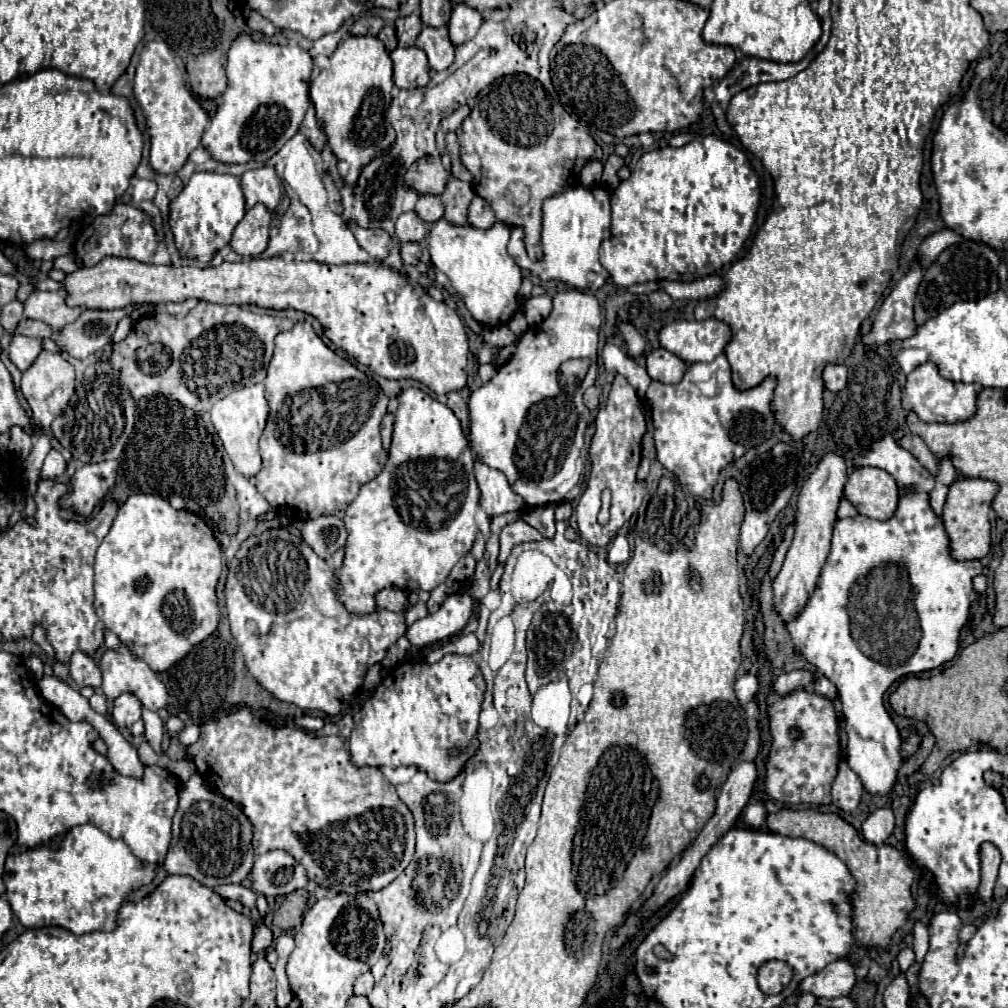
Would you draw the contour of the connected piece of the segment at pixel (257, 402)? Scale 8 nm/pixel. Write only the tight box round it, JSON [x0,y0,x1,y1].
[210,378,268,478]

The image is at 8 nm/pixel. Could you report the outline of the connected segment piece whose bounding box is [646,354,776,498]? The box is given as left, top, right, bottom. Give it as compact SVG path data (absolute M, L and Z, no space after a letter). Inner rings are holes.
M724 354L708 364L690 364L678 384L652 382L646 400L652 408L654 442L658 462L674 472L694 496L710 498L720 470L740 458L754 446L754 436L770 438L776 430L770 412L770 400L776 380L768 378L764 384L740 392L732 386L730 364Z

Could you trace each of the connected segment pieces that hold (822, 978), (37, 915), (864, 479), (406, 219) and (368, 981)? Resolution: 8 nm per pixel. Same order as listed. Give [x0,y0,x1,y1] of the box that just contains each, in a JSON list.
[[800,958,854,998],[4,824,156,934],[844,468,898,520],[396,212,426,242],[354,972,374,996]]

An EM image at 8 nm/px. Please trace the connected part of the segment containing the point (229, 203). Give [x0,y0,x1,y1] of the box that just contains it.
[170,172,246,262]

